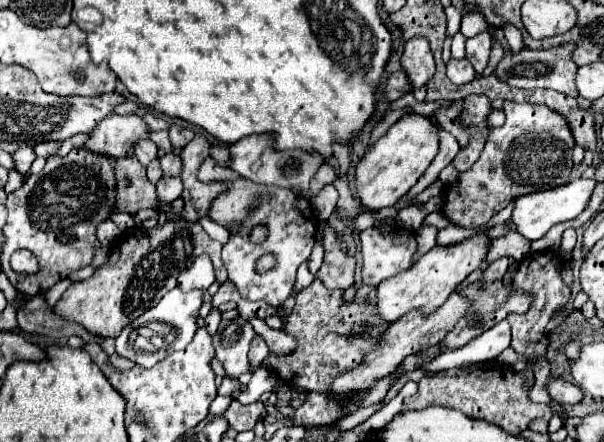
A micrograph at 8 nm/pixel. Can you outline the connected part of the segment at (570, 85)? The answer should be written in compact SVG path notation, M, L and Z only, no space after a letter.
M560 45L548 51L532 51L532 49L522 49L520 53L512 53L506 55L500 65L496 67L496 73L502 81L506 81L512 87L520 87L520 89L536 89L536 87L544 87L544 89L556 89L560 93L578 97L576 93L576 85L574 85L574 77L576 77L576 65L570 59L574 45Z

